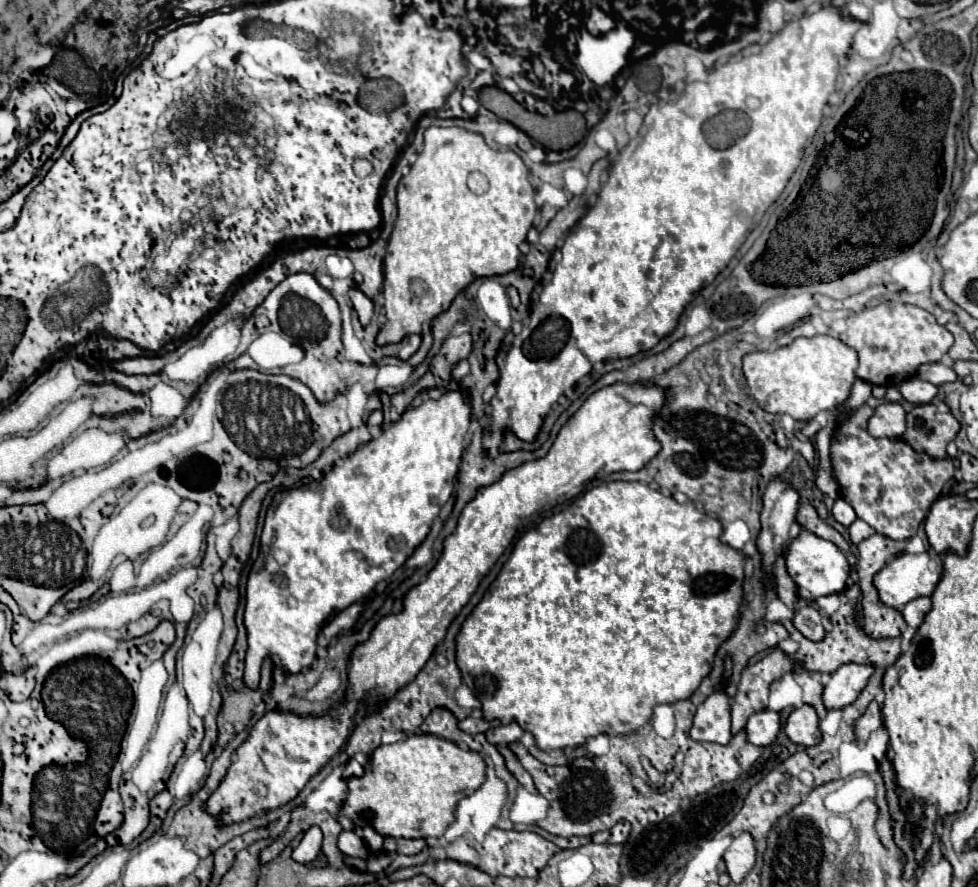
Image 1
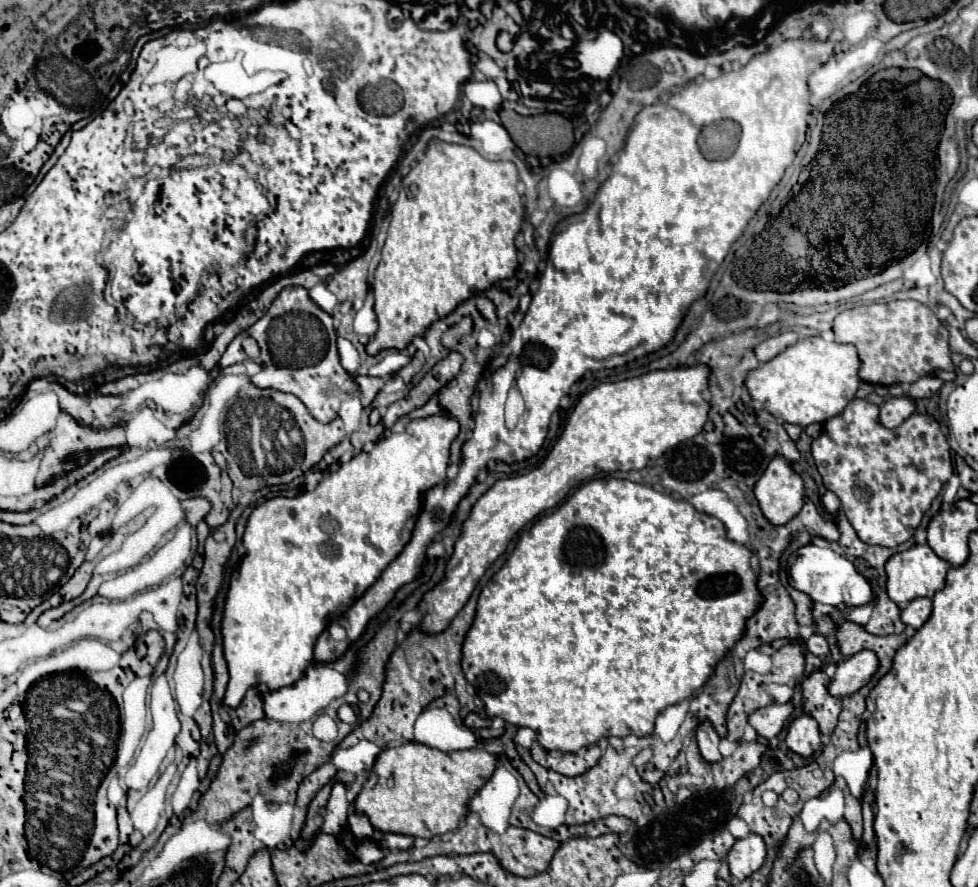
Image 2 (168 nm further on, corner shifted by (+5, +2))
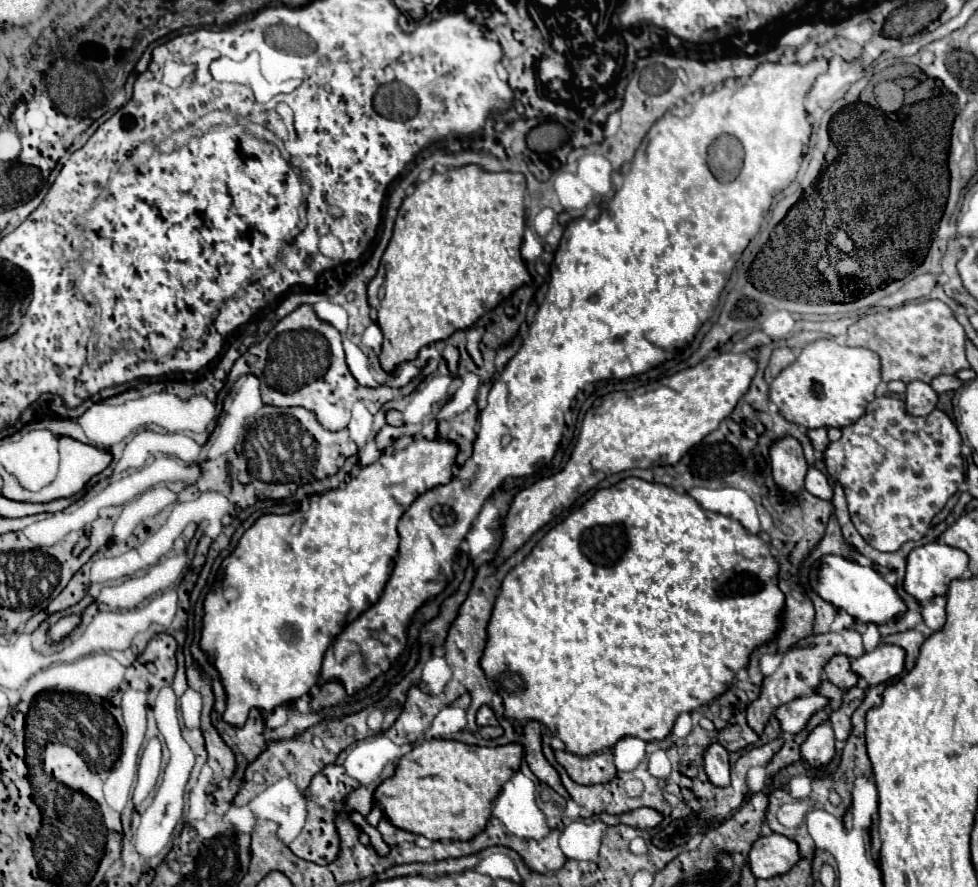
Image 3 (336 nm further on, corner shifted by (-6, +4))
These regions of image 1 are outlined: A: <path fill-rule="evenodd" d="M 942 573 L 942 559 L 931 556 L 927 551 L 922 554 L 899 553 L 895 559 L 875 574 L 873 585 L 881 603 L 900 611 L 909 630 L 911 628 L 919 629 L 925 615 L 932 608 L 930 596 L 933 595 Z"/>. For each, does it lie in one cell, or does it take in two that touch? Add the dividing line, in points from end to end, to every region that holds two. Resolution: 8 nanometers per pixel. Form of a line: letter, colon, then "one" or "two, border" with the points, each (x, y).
A: two, border (929, 597), (914, 597), (901, 611)

